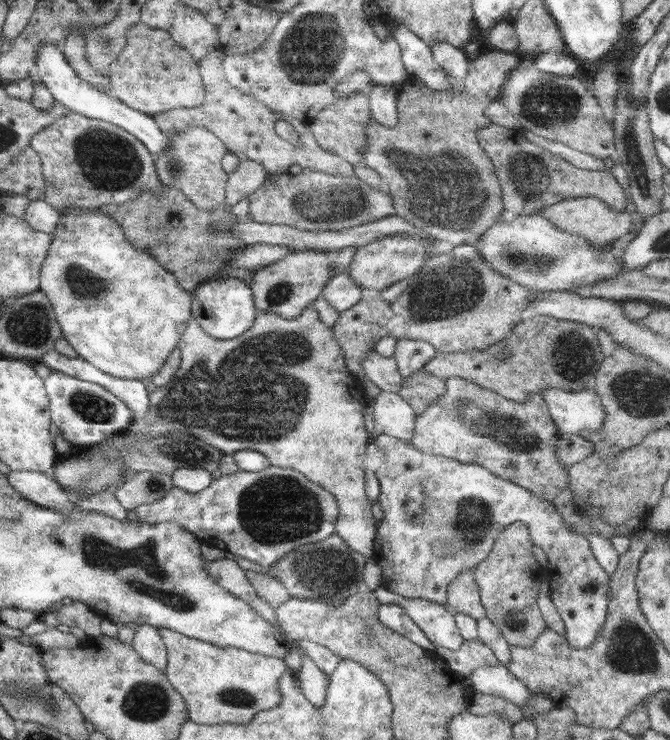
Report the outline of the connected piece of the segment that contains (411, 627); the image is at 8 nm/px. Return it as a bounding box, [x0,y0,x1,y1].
[378,604,435,651]

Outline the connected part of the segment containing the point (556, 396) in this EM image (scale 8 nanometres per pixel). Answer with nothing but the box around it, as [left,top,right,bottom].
[540,387,606,434]

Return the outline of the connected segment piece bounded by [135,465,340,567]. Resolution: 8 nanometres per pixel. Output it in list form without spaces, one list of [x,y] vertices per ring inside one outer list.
[[[270,465],[263,470],[258,472],[246,472],[246,471],[238,471],[234,472],[234,474],[224,474],[222,477],[218,479],[213,479],[213,481],[200,492],[188,492],[180,487],[173,487],[164,495],[164,497],[159,498],[151,503],[144,503],[138,507],[136,507],[136,516],[138,516],[139,520],[142,522],[147,522],[150,524],[158,524],[159,522],[166,521],[176,521],[182,525],[182,527],[186,527],[186,529],[190,530],[191,533],[194,533],[198,539],[201,540],[202,543],[209,544],[210,546],[214,546],[214,548],[218,548],[218,550],[224,550],[226,558],[232,558],[233,556],[242,556],[242,558],[247,558],[248,560],[252,560],[252,562],[256,562],[256,564],[261,564],[265,567],[274,566],[280,558],[284,558],[288,552],[292,552],[292,550],[296,550],[296,548],[300,548],[300,546],[304,546],[304,544],[310,544],[314,542],[320,542],[325,538],[328,538],[331,534],[335,533],[336,520],[338,520],[338,516],[340,516],[340,509],[338,509],[338,503],[336,503],[336,497],[332,495],[332,493],[326,490],[323,486],[312,482],[308,477],[304,474],[298,473],[296,470],[290,470],[287,467],[273,466]]]

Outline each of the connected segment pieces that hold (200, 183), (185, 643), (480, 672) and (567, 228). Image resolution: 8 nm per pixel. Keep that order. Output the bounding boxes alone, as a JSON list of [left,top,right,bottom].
[[154,126,228,212],[159,627,288,724],[466,663,533,707],[536,197,632,245]]

